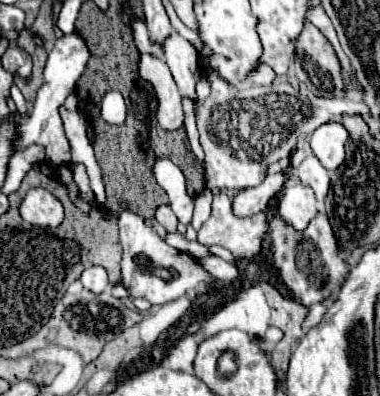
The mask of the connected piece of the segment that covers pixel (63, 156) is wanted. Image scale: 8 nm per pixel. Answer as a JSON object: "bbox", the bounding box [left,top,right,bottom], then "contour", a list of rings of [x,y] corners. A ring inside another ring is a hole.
{"bbox":[17,29,89,165],"contour":[[[75,29],[71,35],[63,35],[55,41],[55,47],[49,51],[47,57],[47,65],[45,65],[45,75],[43,75],[43,85],[37,93],[37,99],[33,103],[31,113],[27,115],[27,119],[21,123],[19,127],[19,141],[17,147],[25,149],[29,145],[43,145],[47,155],[45,161],[51,165],[63,165],[71,161],[71,149],[69,149],[69,141],[65,137],[65,129],[63,129],[63,119],[59,115],[59,107],[63,105],[63,101],[67,99],[67,95],[71,95],[75,91],[75,83],[81,77],[85,65],[89,59],[89,49],[85,45],[83,35]]]}

